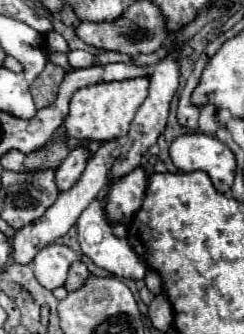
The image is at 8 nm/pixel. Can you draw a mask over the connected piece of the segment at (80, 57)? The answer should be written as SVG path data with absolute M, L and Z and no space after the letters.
M72 50L72 52L68 52L68 62L70 62L72 68L90 68L90 66L96 66L94 54L90 54L86 50Z

